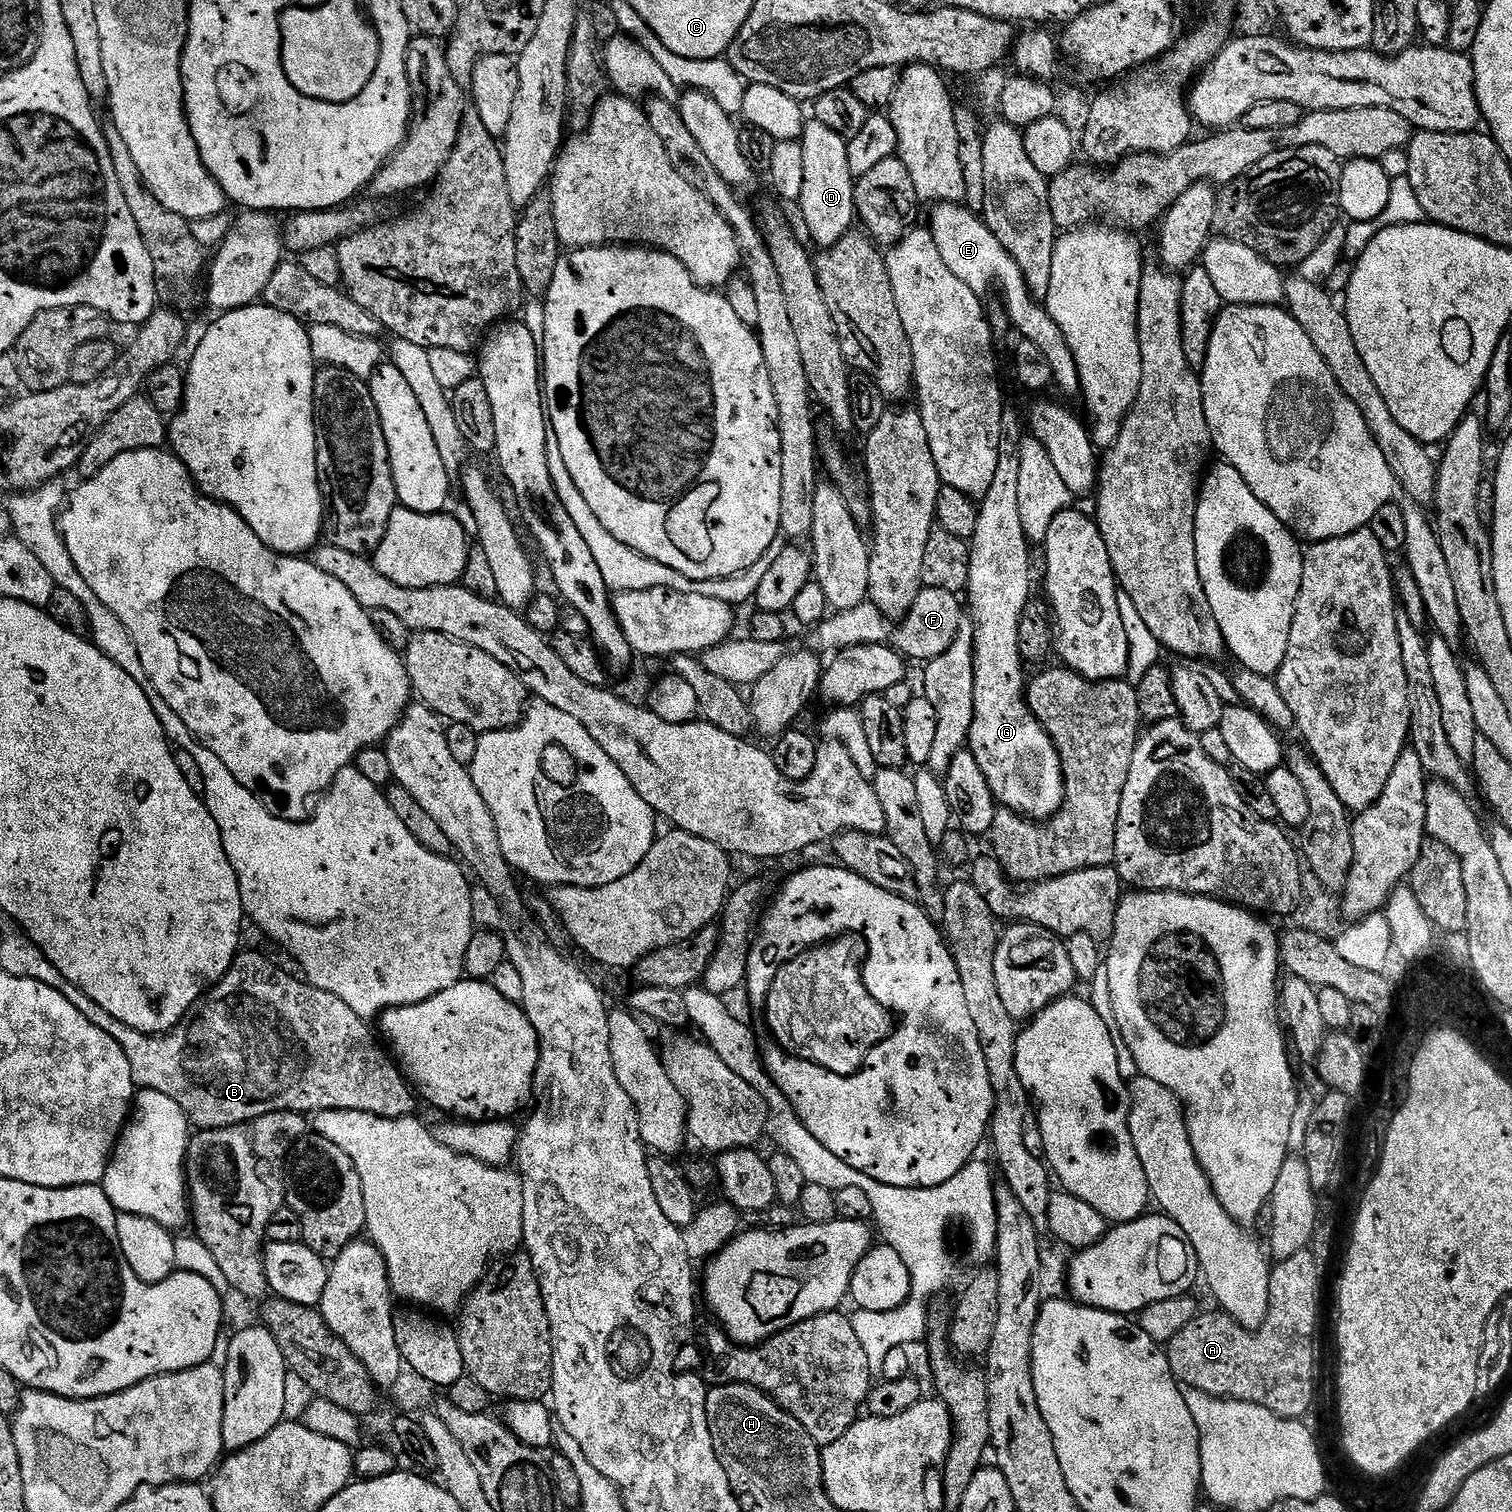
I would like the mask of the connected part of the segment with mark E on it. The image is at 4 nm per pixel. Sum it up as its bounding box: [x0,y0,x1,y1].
[930,203,1080,398]

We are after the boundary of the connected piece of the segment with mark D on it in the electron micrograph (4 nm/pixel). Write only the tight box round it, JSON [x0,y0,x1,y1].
[798,118,857,249]

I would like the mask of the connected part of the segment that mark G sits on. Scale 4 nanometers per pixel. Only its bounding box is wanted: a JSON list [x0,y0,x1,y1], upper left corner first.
[966,401,1064,822]

